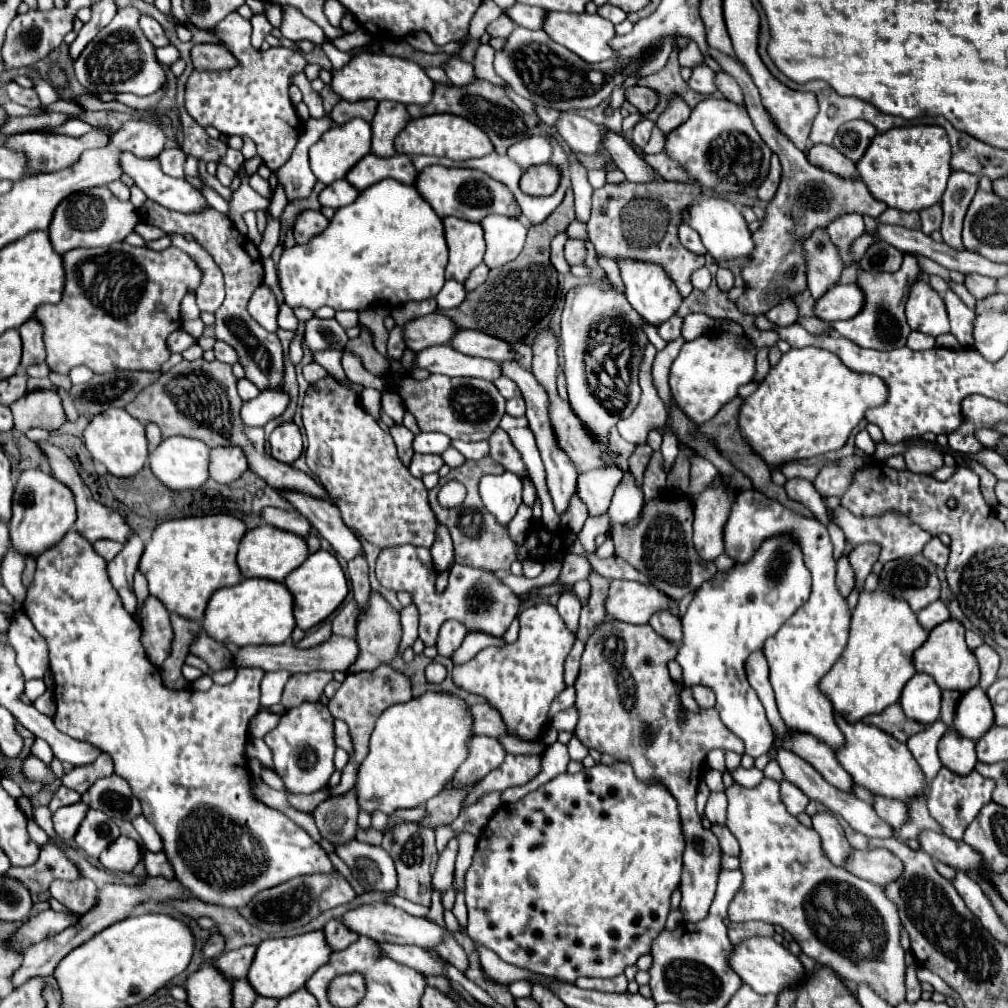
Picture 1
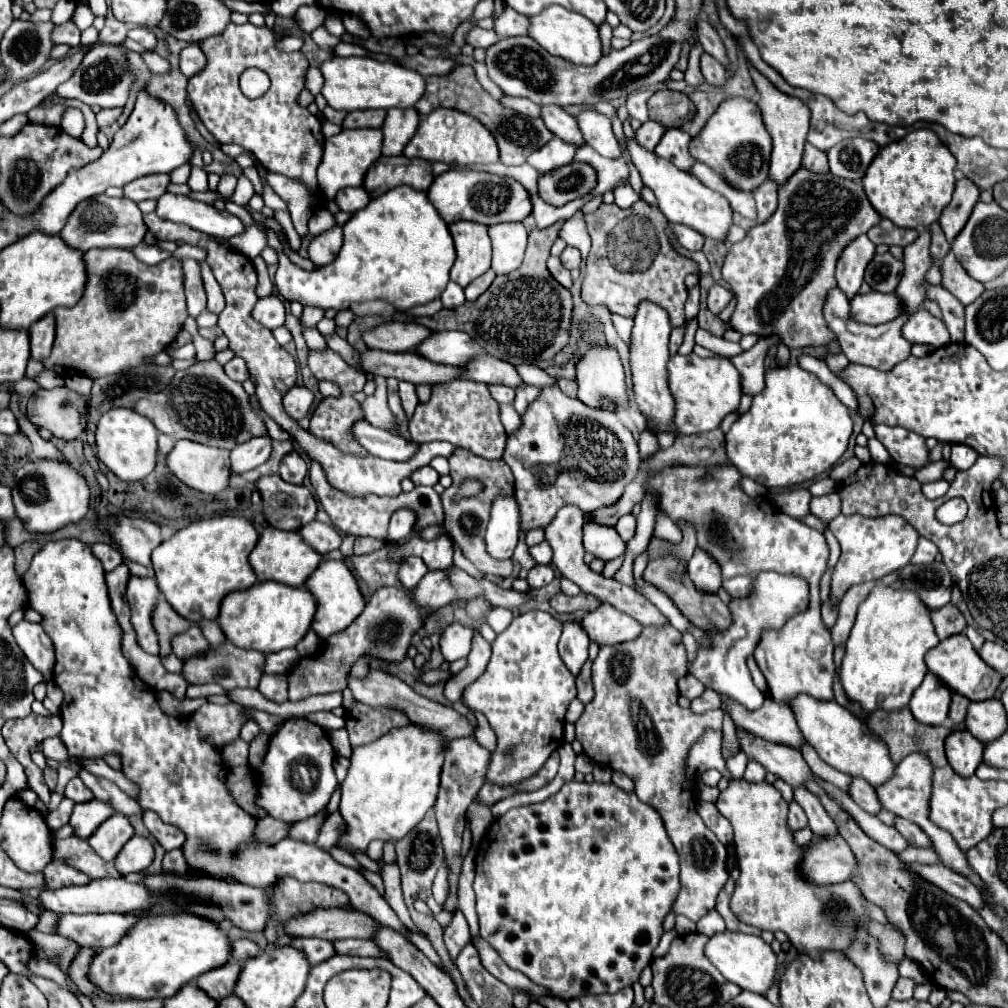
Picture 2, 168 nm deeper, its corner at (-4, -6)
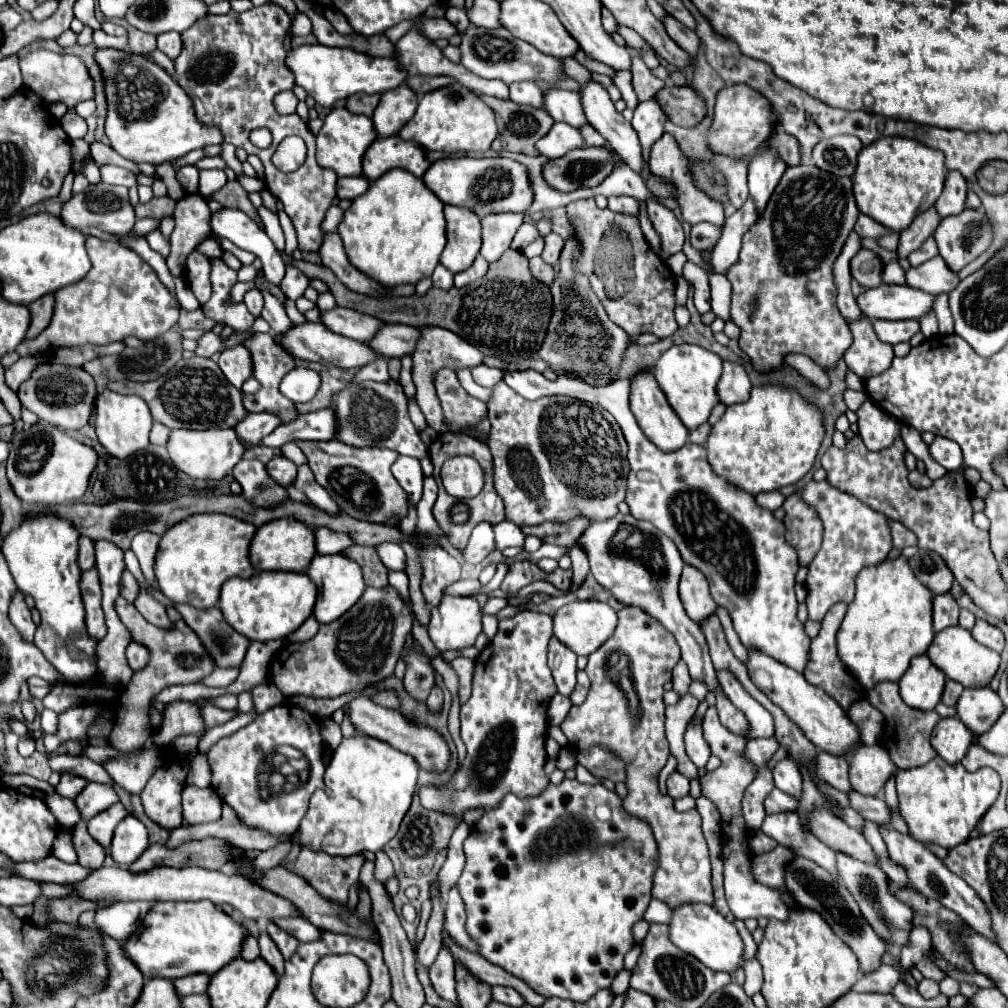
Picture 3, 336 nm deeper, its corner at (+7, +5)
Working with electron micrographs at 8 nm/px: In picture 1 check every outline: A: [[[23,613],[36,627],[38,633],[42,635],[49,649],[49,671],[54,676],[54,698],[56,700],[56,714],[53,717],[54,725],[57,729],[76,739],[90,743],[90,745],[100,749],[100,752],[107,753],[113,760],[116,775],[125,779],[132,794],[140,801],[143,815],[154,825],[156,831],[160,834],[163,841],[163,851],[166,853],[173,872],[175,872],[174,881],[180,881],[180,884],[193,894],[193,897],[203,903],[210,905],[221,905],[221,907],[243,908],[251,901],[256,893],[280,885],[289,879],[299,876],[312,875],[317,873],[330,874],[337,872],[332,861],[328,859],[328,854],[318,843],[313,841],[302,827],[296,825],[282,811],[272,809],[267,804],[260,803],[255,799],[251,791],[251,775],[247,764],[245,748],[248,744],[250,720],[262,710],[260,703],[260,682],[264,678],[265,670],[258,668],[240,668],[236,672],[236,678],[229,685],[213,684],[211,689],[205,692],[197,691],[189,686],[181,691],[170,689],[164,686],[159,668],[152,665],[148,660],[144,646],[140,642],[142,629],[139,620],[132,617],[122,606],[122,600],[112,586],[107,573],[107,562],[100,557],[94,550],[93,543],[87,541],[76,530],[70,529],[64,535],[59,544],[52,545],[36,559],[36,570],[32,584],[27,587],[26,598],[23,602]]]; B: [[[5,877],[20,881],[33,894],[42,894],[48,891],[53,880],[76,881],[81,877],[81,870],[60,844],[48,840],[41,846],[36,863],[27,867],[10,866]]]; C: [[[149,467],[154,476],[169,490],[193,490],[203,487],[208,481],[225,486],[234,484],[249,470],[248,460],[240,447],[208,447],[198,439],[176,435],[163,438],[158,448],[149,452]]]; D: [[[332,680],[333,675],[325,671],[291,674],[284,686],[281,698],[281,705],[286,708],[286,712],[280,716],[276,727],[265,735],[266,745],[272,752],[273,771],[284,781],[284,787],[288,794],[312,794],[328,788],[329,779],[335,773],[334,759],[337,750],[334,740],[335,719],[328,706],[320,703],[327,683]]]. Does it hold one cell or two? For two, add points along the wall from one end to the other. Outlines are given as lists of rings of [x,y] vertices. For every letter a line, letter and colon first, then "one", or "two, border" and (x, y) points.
A: one
B: one
C: two, border (211, 448), (208, 454), (208, 474), (210, 480)
D: two, border (319, 702), (304, 701), (286, 710)

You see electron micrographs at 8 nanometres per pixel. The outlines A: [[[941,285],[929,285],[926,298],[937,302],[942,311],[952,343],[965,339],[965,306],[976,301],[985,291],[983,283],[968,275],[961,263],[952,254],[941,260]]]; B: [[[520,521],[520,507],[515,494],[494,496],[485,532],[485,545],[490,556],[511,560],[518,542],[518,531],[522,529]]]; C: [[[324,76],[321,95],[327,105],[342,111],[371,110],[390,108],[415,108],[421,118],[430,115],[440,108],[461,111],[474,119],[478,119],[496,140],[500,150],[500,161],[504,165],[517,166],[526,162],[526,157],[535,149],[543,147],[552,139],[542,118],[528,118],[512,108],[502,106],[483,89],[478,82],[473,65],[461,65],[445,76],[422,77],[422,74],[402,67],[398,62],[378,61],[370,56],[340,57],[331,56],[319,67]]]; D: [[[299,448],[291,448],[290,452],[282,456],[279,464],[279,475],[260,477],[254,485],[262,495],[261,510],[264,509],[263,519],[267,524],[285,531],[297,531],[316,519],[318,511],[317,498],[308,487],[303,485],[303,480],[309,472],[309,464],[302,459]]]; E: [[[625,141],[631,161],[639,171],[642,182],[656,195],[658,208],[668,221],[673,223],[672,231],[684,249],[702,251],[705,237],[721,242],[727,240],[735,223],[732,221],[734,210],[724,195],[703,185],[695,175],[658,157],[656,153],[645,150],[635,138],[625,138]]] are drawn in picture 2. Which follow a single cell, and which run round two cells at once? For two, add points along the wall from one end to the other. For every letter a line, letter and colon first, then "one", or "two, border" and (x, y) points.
A: two, border (940, 285), (953, 295), (965, 305)
B: one
C: two, border (425, 78), (423, 93), (415, 107)
D: two, border (278, 476), (288, 482), (302, 484)
E: two, border (673, 224), (678, 223), (690, 226), (704, 237)

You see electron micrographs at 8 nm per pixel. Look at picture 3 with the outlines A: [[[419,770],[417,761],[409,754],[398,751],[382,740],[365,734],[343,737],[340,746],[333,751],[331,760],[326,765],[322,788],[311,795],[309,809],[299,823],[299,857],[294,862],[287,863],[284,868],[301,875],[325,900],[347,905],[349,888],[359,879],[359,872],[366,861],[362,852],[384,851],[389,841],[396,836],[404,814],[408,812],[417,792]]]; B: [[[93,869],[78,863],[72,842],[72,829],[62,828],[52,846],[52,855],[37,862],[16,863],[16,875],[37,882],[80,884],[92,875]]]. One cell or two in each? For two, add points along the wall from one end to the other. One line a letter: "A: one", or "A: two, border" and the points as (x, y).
A: two, border (301, 849), (325, 852), (329, 855), (361, 855)
B: two, border (52, 855), (63, 861), (77, 863)

